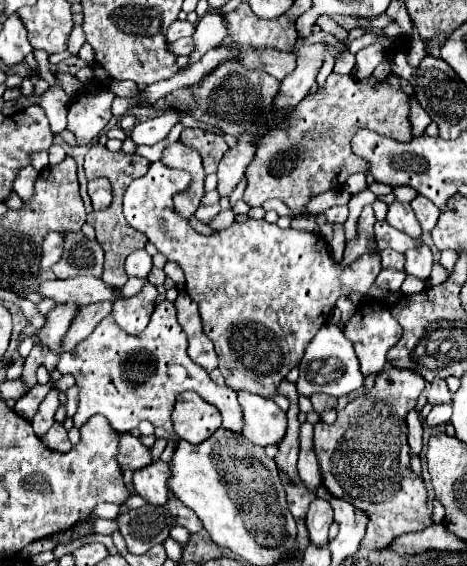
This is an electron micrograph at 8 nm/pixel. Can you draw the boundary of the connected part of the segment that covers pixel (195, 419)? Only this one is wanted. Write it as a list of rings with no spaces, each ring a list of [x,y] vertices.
[[[185,391],[177,397],[173,409],[173,427],[181,439],[195,445],[205,441],[221,427],[221,415],[217,407],[205,403],[195,391]]]

